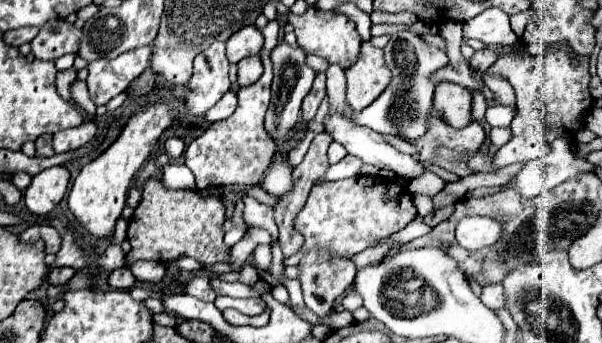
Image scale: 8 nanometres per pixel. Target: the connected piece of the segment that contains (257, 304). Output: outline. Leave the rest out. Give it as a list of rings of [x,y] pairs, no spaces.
[[[215,299],[215,307],[219,311],[223,309],[237,309],[243,315],[259,315],[265,311],[265,303],[261,299]]]

